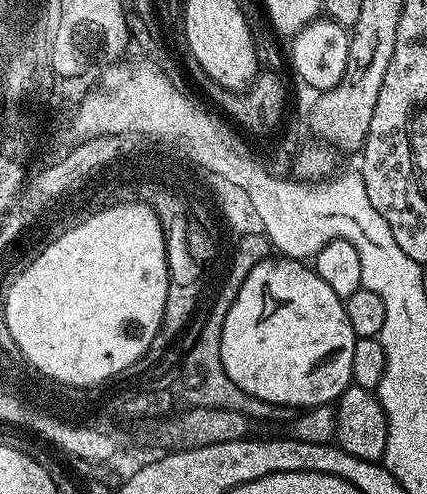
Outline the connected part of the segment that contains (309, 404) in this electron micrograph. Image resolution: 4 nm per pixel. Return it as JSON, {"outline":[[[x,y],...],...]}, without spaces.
{"outline":[[[268,258],[257,262],[249,270],[247,284],[243,284],[233,301],[231,315],[225,318],[223,360],[225,370],[239,380],[239,387],[264,404],[292,410],[316,408],[318,404],[338,401],[353,381],[353,346],[357,337],[349,326],[344,297],[333,294],[333,289],[316,274],[314,267],[290,258]]]}

